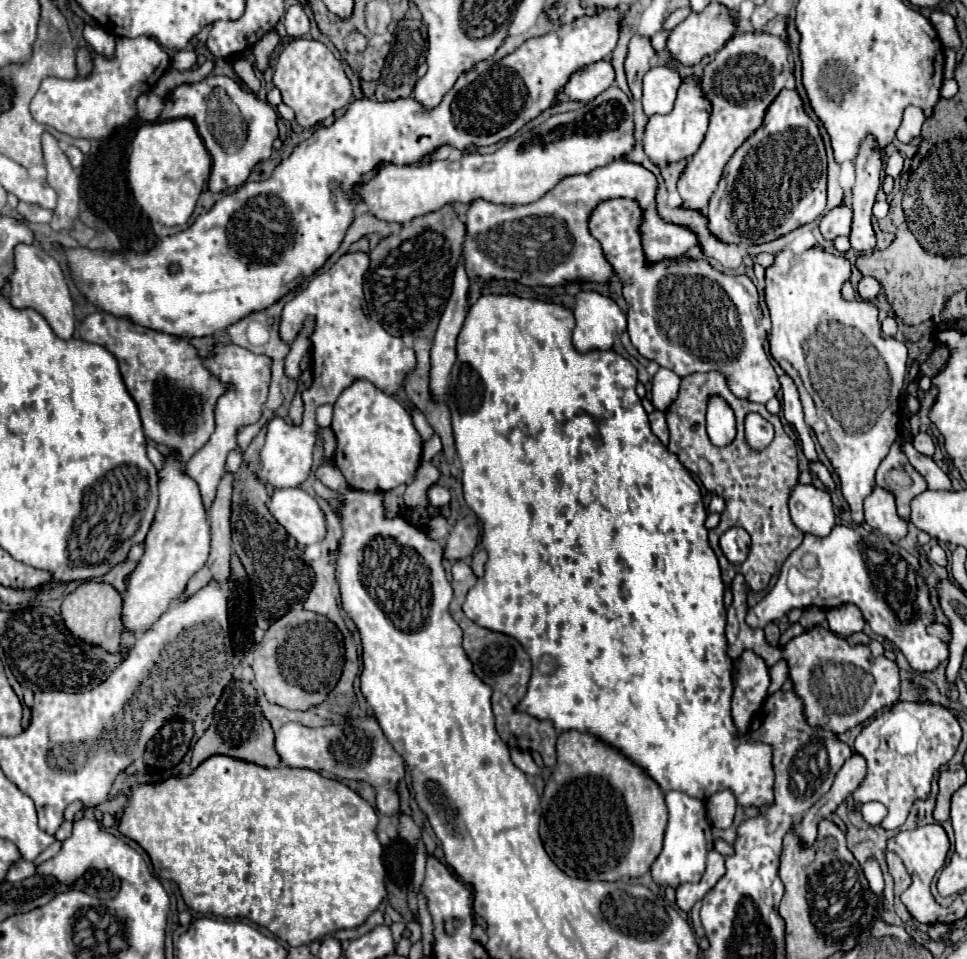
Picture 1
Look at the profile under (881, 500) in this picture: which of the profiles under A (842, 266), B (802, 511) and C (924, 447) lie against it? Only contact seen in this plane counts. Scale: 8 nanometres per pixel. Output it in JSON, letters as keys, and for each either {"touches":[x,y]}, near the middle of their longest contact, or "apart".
{"A":{"touches":[862,503]},"B":"apart","C":"apart"}

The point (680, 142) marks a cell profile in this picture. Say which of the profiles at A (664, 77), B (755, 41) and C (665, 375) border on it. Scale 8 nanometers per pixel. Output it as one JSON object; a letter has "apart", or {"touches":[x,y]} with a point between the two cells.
{"A":{"touches":[672,105]},"B":{"touches":[709,116]},"C":"apart"}

